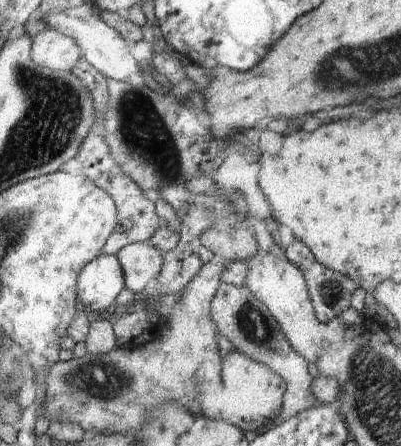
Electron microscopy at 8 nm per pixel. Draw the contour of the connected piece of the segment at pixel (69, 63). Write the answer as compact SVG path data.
M45 29L33 37L33 43L34 60L52 70L74 71L84 56L79 42L59 30Z

